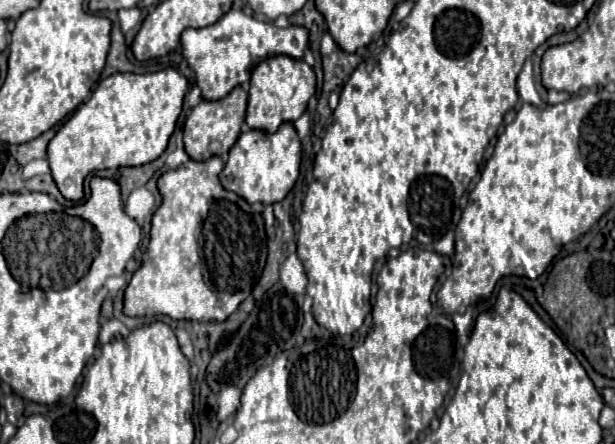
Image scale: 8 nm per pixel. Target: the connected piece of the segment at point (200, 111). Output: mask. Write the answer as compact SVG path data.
M242 87L232 89L224 99L218 101L200 101L190 117L184 123L184 147L186 153L194 159L194 161L206 161L214 155L224 155L228 153L228 149L236 143L240 131L242 131L242 123L246 117L246 103L248 103L248 93Z

